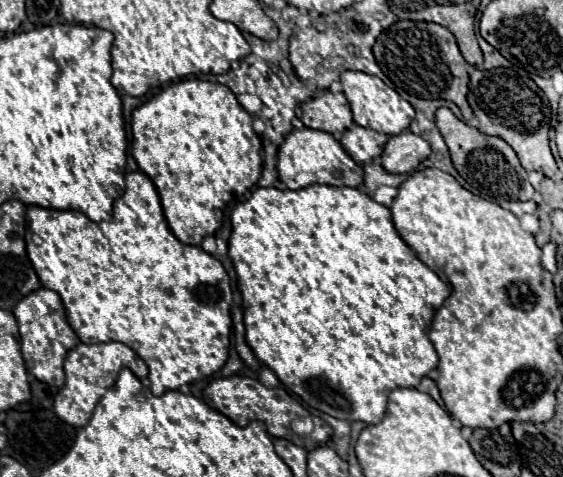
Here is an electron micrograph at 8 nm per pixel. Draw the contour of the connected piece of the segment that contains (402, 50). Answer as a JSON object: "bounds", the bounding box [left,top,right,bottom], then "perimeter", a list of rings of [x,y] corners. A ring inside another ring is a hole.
{"bounds":[374,20,474,120],"perimeter":[[[400,20],[378,36],[374,44],[374,56],[382,72],[392,80],[392,84],[400,94],[418,96],[424,100],[438,100],[438,98],[450,100],[462,110],[464,120],[470,120],[474,116],[466,100],[468,94],[466,60],[460,54],[456,38],[448,28],[432,22]]]}

